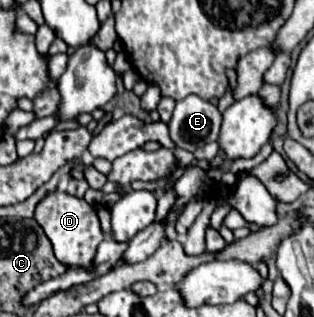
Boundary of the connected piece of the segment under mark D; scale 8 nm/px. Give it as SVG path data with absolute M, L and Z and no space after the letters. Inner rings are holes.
M55 189L55 191L47 193L43 197L43 201L39 201L39 205L35 207L35 219L43 227L49 241L53 243L55 257L63 265L67 265L67 267L75 267L75 265L89 267L93 263L97 245L105 239L105 235L101 231L101 223L99 223L95 207L91 207L85 199L71 197L69 193Z

